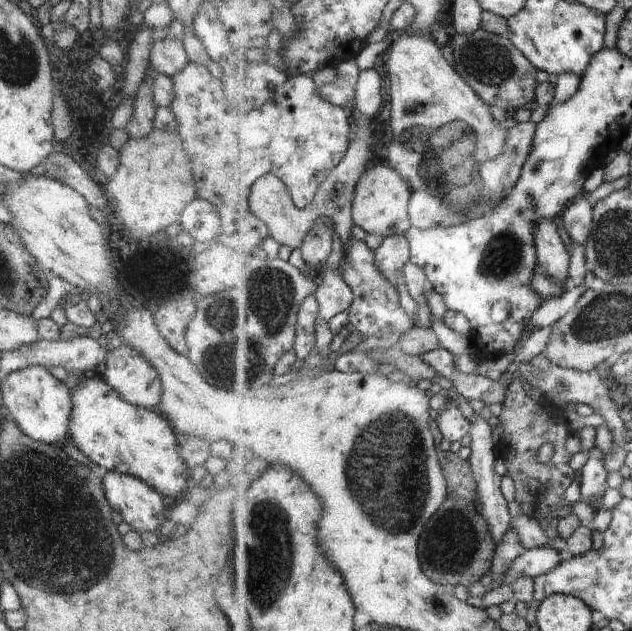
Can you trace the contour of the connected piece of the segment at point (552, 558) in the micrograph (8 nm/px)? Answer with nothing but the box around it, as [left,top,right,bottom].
[504,546,566,585]

